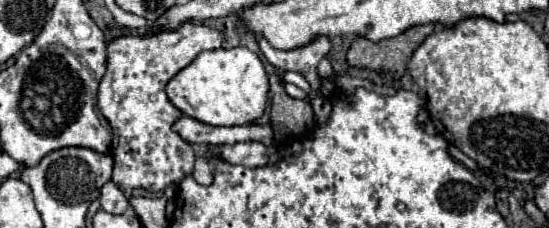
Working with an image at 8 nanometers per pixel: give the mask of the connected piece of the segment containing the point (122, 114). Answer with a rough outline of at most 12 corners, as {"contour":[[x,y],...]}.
{"contour":[[204,24],[108,44],[98,108],[124,192],[194,168],[166,84],[224,34]]}

